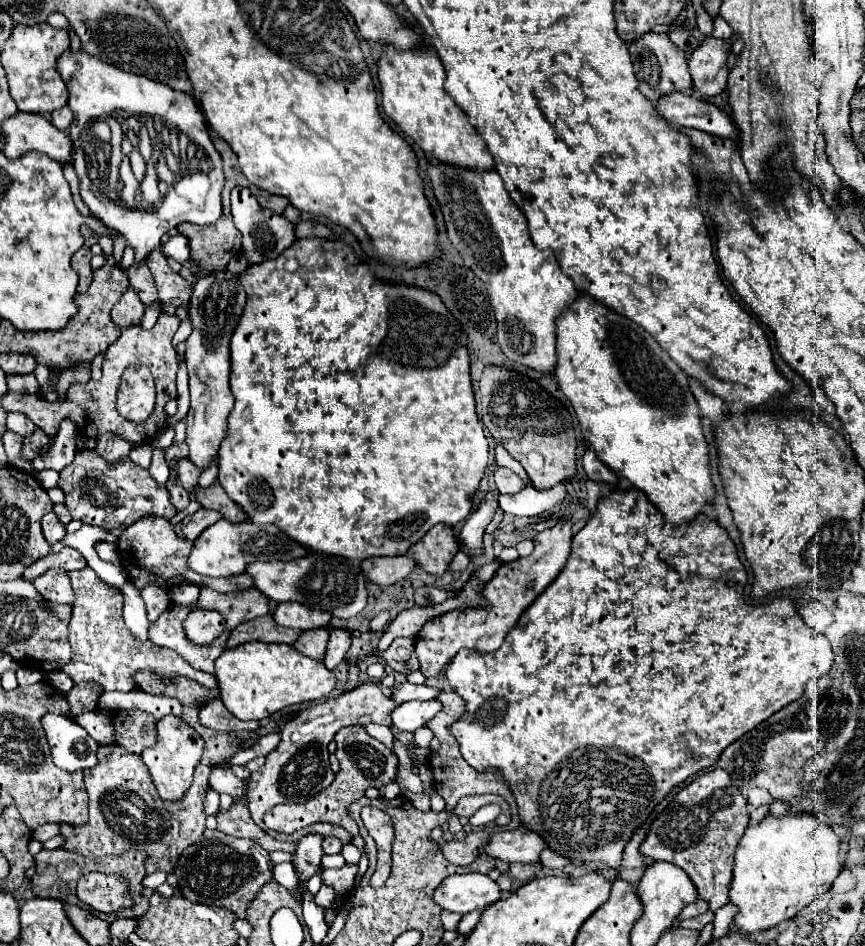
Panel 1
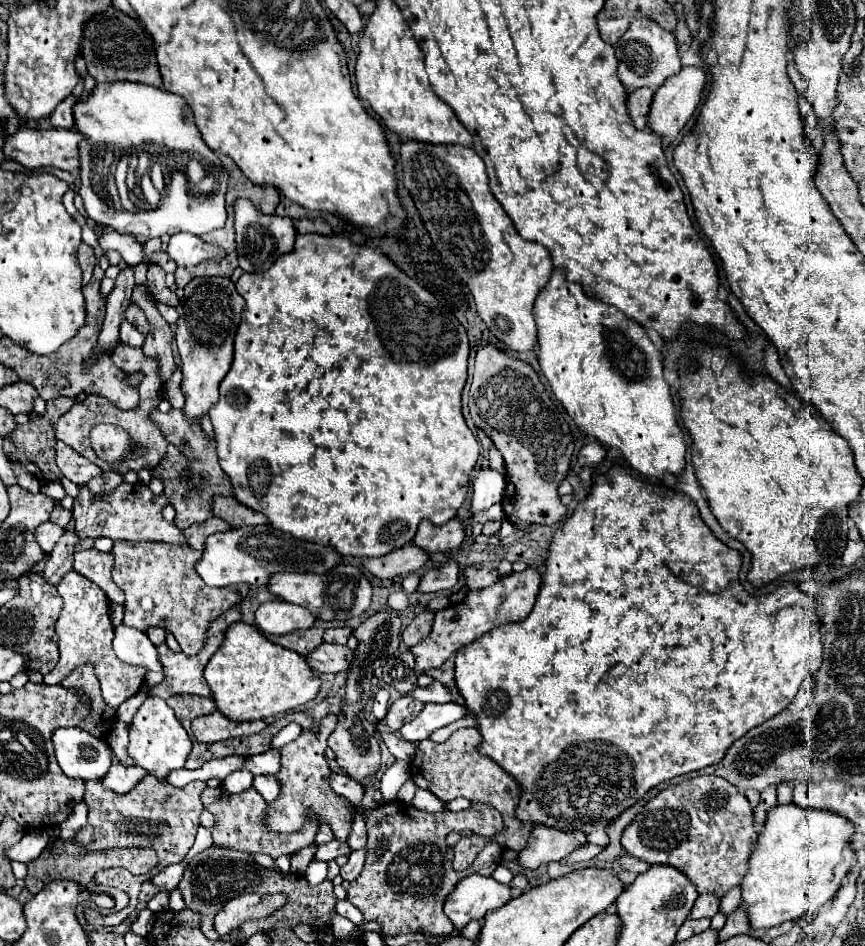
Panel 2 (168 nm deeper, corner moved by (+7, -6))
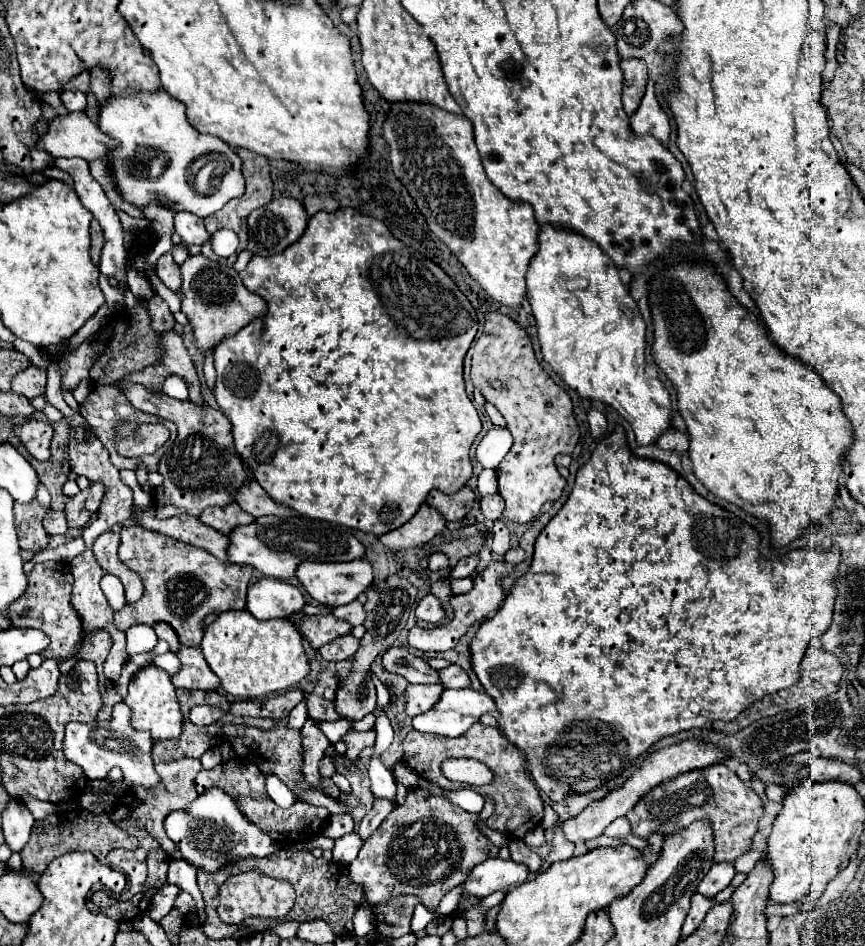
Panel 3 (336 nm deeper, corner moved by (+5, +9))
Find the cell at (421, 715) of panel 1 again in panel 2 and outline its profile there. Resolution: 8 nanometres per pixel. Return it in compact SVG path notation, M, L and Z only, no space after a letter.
M426 703L424 709L420 711L420 715L416 715L416 719L404 723L404 727L398 733L406 741L422 741L422 739L428 739L434 729L440 729L440 727L464 717L466 713L468 713L466 707L462 707L458 703L444 703L444 705Z

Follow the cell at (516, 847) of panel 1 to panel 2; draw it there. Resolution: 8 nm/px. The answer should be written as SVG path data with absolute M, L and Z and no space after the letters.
M534 827L528 843L522 851L518 851L516 863L522 869L538 869L544 863L560 861L566 857L570 851L574 851L578 845L586 843L584 835L580 831L574 831L572 835L566 835L564 831L556 831L550 827Z

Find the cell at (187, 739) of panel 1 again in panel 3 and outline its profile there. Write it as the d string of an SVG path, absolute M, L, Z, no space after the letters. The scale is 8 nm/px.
M150 664L142 670L138 670L128 686L128 696L124 698L124 702L132 708L132 724L138 730L146 730L152 734L154 740L166 740L166 738L174 738L180 736L182 732L182 712L178 706L178 698L176 698L176 688L170 680L170 674L162 668L158 668L156 664Z

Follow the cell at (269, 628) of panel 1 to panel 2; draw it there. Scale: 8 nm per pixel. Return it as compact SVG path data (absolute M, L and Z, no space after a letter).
M310 627L306 631L294 631L294 633L288 633L288 635L282 635L282 637L272 635L272 643L282 645L286 649L292 649L300 655L308 655L314 647L318 647L322 643L322 633L324 633L324 629Z

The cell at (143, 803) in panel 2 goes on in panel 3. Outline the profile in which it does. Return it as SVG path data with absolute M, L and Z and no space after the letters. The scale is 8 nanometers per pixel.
M180 758L180 760L172 760L172 762L164 762L164 764L156 764L156 772L162 776L162 784L158 788L154 788L154 792L146 792L144 796L136 790L132 790L130 794L126 794L122 800L118 800L114 812L110 814L110 818L124 828L126 832L130 832L132 836L136 836L140 840L140 846L144 848L144 852L150 850L158 850L162 848L164 852L172 854L178 850L178 846L174 846L174 842L166 836L164 832L164 818L178 808L186 808L186 804L190 804L192 800L198 798L198 792L194 788L194 778L196 774L202 770L200 760L196 758Z

